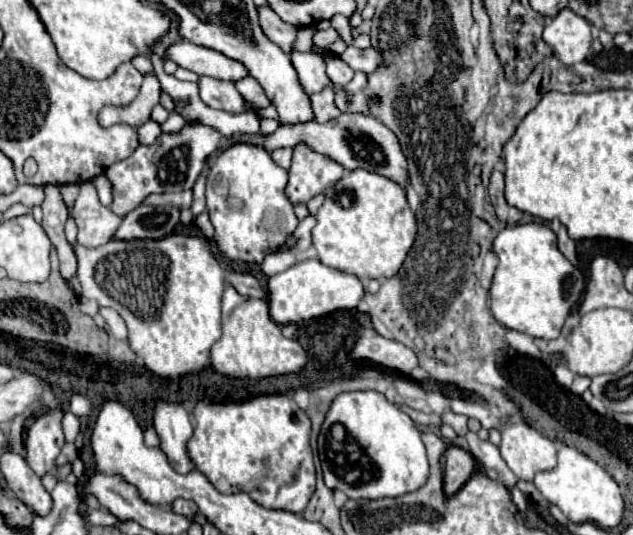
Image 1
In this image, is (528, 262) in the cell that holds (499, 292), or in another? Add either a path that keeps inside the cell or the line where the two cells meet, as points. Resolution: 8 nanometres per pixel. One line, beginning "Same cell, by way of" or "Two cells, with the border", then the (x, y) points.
Same cell, by way of (516, 279)

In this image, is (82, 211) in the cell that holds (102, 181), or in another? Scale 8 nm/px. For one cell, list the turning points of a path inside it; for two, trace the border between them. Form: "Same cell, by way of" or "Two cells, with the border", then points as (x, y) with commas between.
Two cells, with the border (91, 181), (94, 184), (96, 191), (98, 192), (100, 203), (102, 203), (102, 205), (105, 206), (111, 206)

